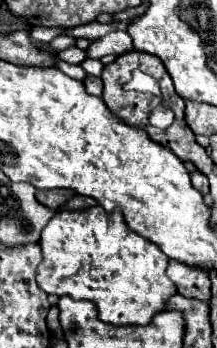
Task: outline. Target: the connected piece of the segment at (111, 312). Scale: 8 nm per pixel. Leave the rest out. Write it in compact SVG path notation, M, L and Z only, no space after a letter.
M103 207L81 211L57 211L41 231L43 263L39 265L37 283L45 293L69 295L73 299L91 299L99 309L99 319L111 325L147 325L151 317L165 309L165 301L177 293L175 283L165 275L167 255L149 239L129 229L119 209L107 213Z

